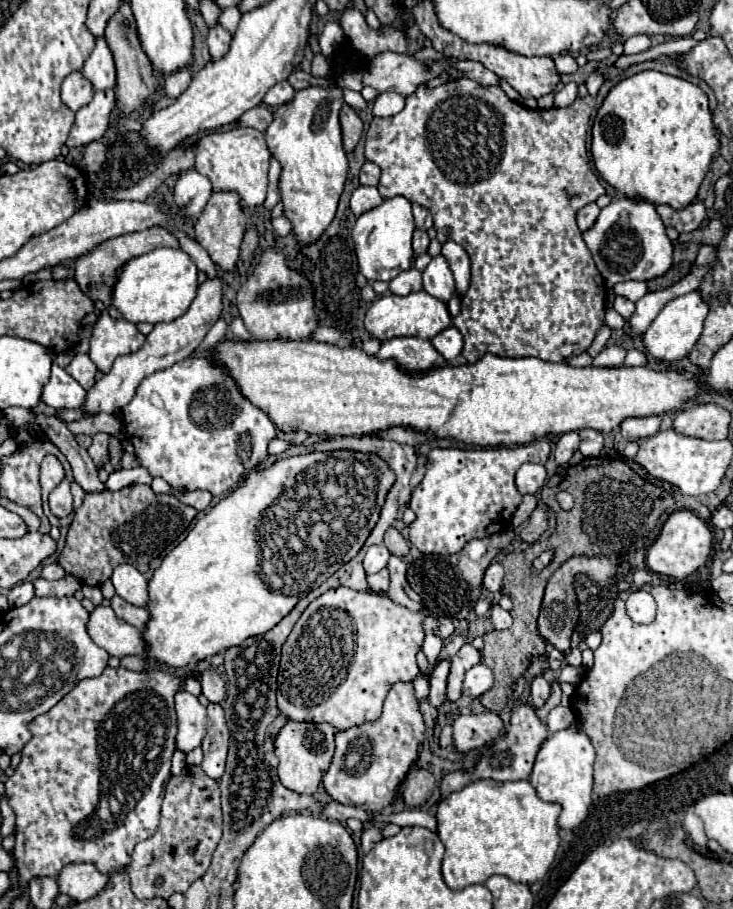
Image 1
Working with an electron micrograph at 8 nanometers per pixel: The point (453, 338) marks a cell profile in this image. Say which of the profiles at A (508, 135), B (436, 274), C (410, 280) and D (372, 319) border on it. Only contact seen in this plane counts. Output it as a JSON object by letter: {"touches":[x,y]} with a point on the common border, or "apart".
{"A":{"touches":[462,337]},"B":"apart","C":"apart","D":{"touches":[441,331]}}

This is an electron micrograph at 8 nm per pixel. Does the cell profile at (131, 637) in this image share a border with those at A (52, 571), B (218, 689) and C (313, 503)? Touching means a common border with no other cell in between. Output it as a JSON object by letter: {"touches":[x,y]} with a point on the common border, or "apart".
{"A":"apart","B":"apart","C":{"touches":[146,643]}}

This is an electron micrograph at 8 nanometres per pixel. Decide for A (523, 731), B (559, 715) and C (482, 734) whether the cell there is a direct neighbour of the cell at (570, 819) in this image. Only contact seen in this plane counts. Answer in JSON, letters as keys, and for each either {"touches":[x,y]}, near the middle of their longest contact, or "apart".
{"A":{"touches":[536,754]},"B":{"touches":[564,728]},"C":"apart"}

